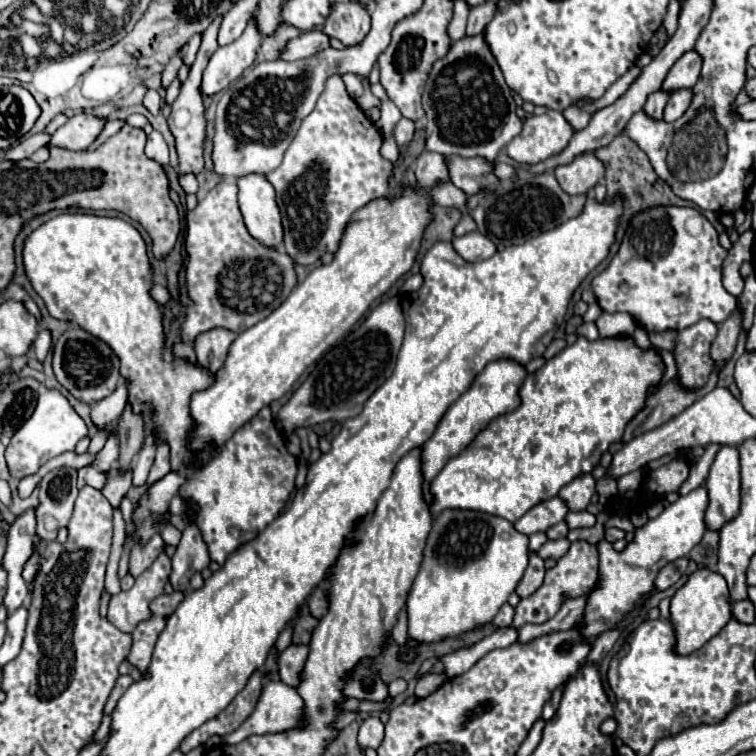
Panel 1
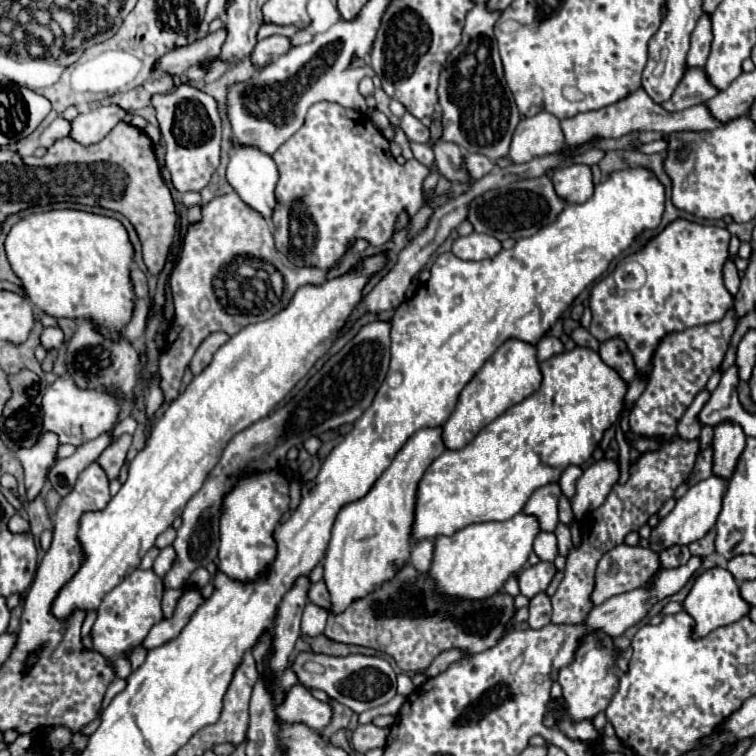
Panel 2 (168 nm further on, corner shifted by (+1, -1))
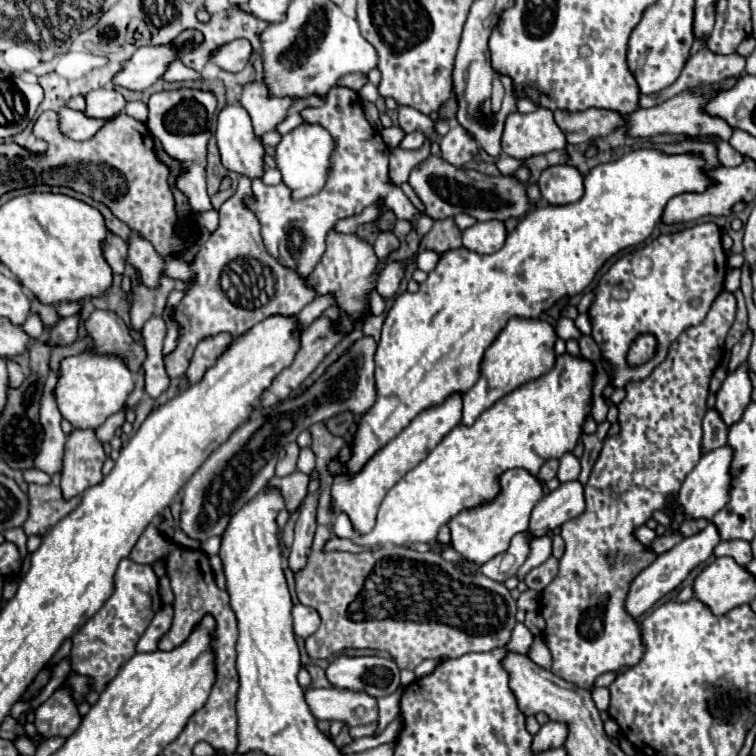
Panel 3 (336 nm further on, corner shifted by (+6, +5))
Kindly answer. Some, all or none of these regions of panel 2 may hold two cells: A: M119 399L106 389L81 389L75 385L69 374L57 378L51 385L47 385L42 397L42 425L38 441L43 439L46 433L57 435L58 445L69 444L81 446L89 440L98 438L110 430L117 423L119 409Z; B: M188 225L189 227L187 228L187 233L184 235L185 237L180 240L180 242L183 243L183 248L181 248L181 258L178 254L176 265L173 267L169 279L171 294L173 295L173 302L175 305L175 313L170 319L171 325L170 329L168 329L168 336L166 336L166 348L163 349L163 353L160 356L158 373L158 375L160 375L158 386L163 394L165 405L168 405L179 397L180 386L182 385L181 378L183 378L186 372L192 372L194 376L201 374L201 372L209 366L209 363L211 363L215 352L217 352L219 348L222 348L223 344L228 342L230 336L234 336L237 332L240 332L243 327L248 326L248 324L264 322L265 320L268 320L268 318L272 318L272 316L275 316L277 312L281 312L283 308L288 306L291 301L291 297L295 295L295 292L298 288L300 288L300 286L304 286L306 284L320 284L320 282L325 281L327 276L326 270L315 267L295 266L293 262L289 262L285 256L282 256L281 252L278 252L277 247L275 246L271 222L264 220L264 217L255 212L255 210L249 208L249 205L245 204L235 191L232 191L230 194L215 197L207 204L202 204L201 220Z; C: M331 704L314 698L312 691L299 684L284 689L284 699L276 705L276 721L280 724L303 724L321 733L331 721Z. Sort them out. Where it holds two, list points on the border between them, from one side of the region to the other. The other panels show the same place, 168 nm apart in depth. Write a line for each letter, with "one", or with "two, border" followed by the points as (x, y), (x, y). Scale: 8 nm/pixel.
A: one
B: two, border (229, 336), (220, 330), (211, 333), (194, 351), (187, 367), (188, 370)
C: one

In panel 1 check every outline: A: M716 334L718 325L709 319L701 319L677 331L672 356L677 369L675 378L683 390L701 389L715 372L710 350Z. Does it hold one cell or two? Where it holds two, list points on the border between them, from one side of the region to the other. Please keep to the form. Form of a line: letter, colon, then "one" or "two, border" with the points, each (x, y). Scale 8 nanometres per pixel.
A: one

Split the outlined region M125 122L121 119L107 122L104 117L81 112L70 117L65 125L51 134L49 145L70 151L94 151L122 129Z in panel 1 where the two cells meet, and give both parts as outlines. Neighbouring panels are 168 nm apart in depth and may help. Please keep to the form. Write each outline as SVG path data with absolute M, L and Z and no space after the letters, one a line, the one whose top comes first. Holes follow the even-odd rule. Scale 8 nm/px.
M81 112L70 117L65 125L51 134L49 145L70 149L70 151L86 150L96 141L106 123L104 117Z
M118 119L118 120L111 120L106 123L104 129L100 131L100 135L97 137L96 141L89 145L86 151L94 151L94 149L98 149L104 141L107 141L112 135L116 134L120 129L122 129L123 125L125 125L126 121Z

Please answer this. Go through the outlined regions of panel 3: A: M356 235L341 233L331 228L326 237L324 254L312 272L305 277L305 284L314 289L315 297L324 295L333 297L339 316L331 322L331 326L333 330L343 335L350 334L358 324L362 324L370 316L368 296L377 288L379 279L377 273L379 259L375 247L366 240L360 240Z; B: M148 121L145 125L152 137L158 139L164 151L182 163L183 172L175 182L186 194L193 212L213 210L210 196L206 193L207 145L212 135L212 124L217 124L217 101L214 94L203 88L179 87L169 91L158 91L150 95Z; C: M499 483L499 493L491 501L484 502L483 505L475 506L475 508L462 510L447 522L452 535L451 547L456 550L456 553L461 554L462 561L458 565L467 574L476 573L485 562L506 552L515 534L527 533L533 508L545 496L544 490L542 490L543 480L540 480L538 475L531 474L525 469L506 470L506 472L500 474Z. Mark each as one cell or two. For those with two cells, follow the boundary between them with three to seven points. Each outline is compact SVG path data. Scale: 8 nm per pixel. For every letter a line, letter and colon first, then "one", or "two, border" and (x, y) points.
A: one
B: one
C: one

